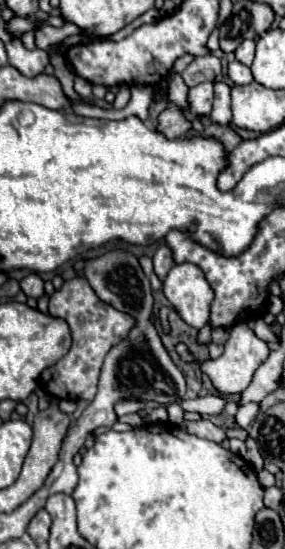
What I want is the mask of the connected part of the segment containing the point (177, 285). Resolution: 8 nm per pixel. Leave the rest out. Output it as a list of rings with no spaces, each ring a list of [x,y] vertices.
[[[192,263],[174,265],[164,279],[162,291],[186,325],[202,329],[208,323],[212,289],[198,267],[192,267]]]

